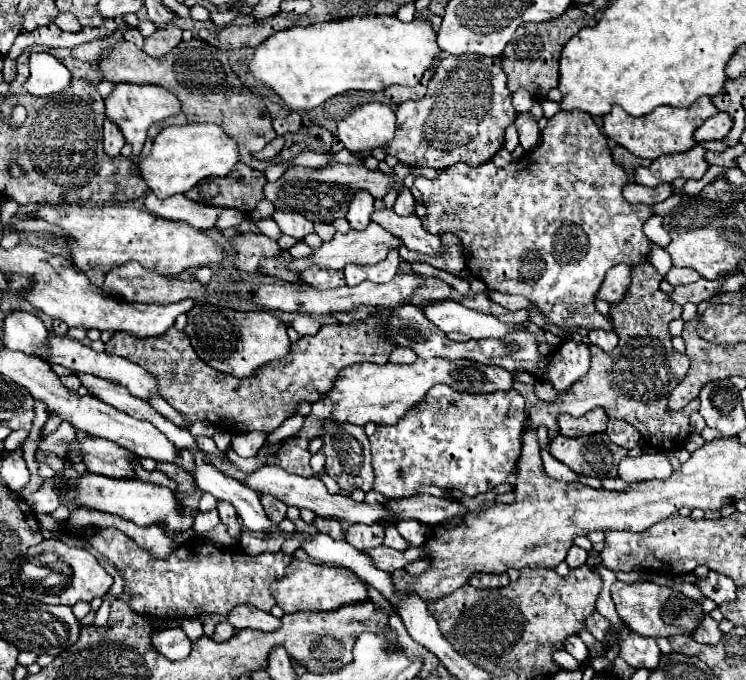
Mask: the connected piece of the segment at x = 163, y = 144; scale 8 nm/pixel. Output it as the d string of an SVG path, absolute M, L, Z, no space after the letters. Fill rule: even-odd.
M186 123L164 127L154 139L150 155L138 163L138 171L156 197L166 199L176 193L190 191L200 179L218 175L226 177L240 161L238 141L214 123Z

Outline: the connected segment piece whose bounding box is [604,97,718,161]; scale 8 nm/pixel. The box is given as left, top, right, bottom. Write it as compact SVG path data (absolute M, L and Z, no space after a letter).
M698 97L690 107L656 107L652 113L642 117L628 115L622 107L614 105L608 115L604 115L604 133L618 145L632 151L636 157L654 161L660 155L666 153L682 153L690 147L694 147L694 131L712 115L716 115L718 109L712 105L710 97Z

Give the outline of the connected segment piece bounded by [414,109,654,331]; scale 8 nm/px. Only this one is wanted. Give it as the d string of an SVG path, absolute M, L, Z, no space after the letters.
M560 111L556 113L552 119L548 119L548 125L542 129L540 133L540 143L536 145L536 149L530 149L526 151L518 161L512 161L508 163L506 167L496 167L492 161L480 165L480 167L470 167L470 165L464 165L464 163L456 163L444 171L440 171L434 179L426 179L426 177L416 177L414 181L414 187L422 193L424 197L424 205L426 205L426 211L428 211L428 217L422 221L424 229L428 229L430 233L436 233L436 235L442 235L446 231L454 233L460 237L462 241L462 247L464 247L464 259L466 259L466 267L470 269L472 275L480 277L488 289L496 289L500 293L514 293L514 295L522 295L526 297L528 301L532 301L540 311L542 315L558 325L560 329L604 329L604 331L612 331L612 321L610 318L602 315L596 311L594 307L594 295L596 291L600 289L602 281L604 281L604 275L610 267L614 265L620 265L620 263L626 263L630 267L636 267L636 265L642 265L648 261L648 255L650 255L650 249L652 249L652 241L644 235L642 231L642 225L654 215L652 213L652 205L632 205L624 199L622 195L622 189L624 185L628 185L628 175L624 169L620 169L620 165L616 165L612 161L612 153L608 149L608 143L606 143L606 137L598 131L596 123L592 121L592 117L584 111Z

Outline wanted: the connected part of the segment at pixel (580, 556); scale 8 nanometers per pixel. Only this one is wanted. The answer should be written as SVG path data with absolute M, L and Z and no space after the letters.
M572 545L572 547L568 549L566 563L568 563L570 567L580 567L580 565L584 565L584 563L586 563L586 557L588 557L588 551L584 551L582 547Z

